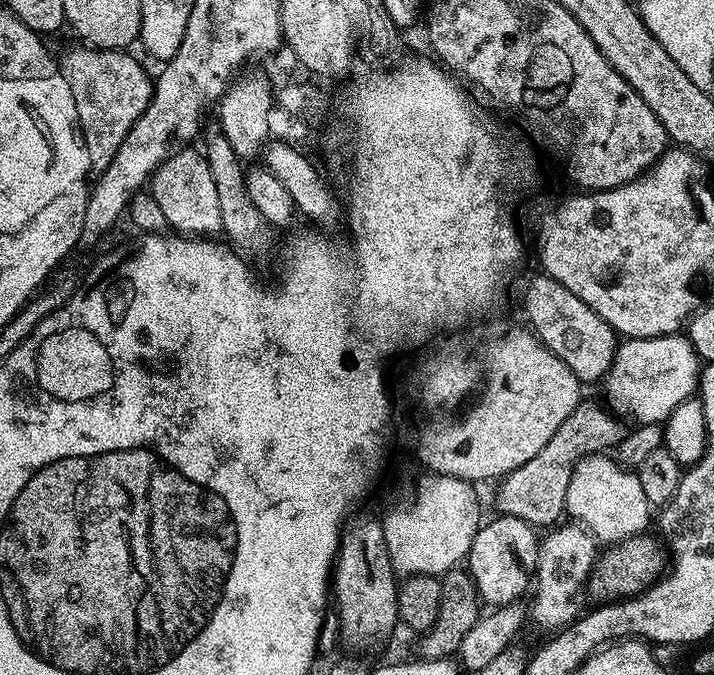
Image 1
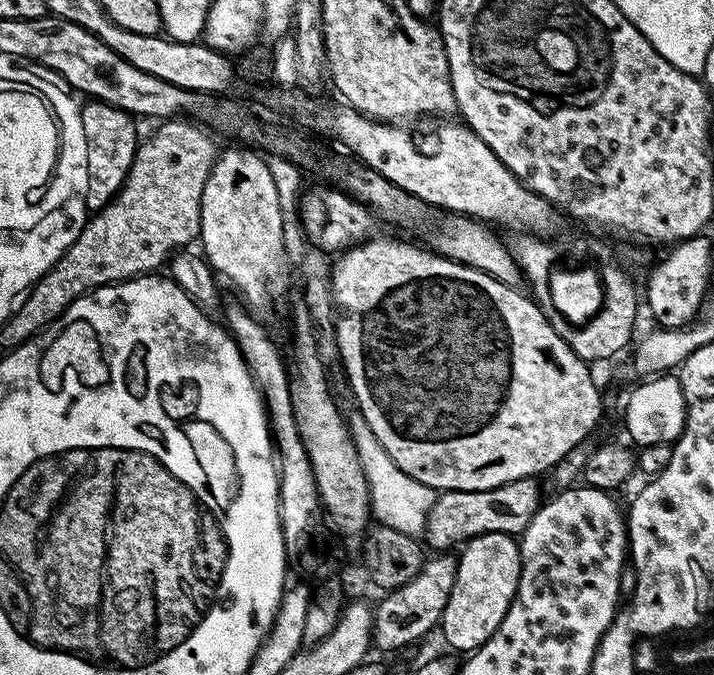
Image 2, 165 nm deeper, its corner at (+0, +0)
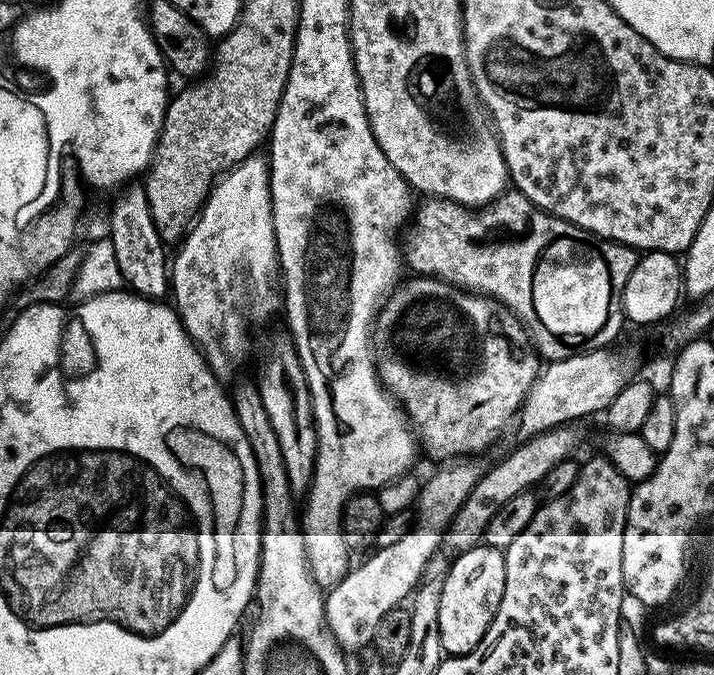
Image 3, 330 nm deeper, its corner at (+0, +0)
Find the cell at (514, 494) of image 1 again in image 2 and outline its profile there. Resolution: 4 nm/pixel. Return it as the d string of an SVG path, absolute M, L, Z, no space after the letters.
M535 479L515 480L506 482L506 486L498 486L490 490L458 490L457 492L440 492L437 495L434 506L428 515L428 521L422 533L422 540L432 550L452 550L452 547L463 545L482 534L506 534L507 536L519 537L526 530L526 526L532 521L532 515L542 503L540 488Z

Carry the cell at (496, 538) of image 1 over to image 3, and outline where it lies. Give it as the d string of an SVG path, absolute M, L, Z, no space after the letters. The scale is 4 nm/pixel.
M477 546L459 553L451 561L448 577L442 586L442 602L438 606L438 630L448 656L465 656L486 634L502 602L506 586L506 562L499 548Z

